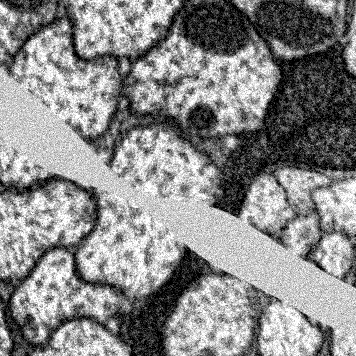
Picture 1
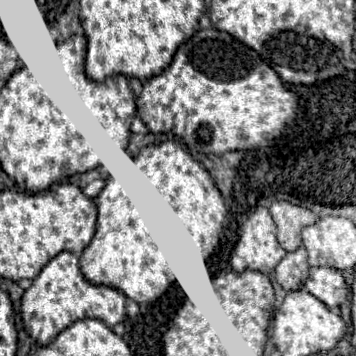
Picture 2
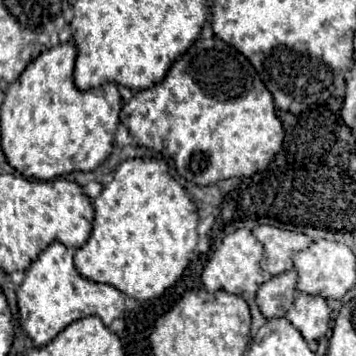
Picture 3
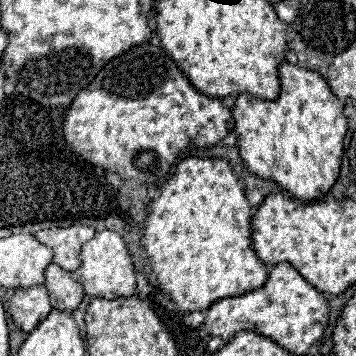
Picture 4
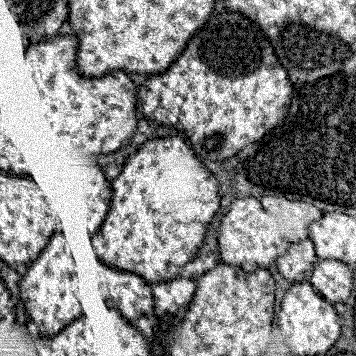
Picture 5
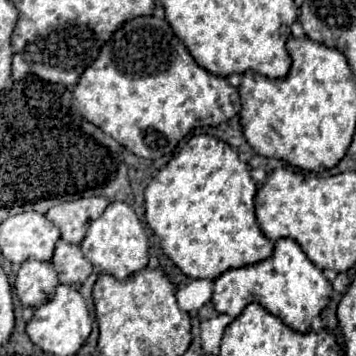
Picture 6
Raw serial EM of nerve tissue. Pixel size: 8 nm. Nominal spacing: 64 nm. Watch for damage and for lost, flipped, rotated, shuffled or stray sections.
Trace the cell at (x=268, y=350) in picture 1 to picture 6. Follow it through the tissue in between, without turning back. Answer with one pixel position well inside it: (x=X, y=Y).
(x=62, y=325)

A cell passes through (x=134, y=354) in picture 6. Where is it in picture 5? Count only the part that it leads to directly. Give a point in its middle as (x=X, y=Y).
(x=230, y=325)

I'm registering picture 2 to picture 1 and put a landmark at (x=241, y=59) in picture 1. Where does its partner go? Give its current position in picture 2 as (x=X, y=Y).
(x=240, y=88)

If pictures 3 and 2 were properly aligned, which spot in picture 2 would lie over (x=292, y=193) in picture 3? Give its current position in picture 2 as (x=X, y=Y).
(x=314, y=162)

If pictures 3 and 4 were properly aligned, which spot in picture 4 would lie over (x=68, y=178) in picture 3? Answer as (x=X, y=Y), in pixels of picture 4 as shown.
(x=281, y=196)

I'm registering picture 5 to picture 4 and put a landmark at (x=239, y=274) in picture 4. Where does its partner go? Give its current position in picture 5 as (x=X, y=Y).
(x=112, y=252)

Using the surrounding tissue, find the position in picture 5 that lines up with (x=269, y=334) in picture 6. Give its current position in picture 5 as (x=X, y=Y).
(x=79, y=337)

